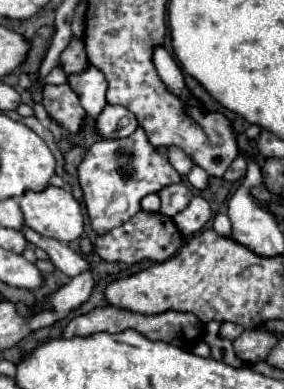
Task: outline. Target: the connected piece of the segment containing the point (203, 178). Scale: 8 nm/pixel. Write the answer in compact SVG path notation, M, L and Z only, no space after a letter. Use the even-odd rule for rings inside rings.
M193 167L191 169L191 173L187 175L187 181L195 187L195 189L199 189L199 191L203 191L203 189L207 189L207 181L209 181L209 175L201 169L201 167Z

